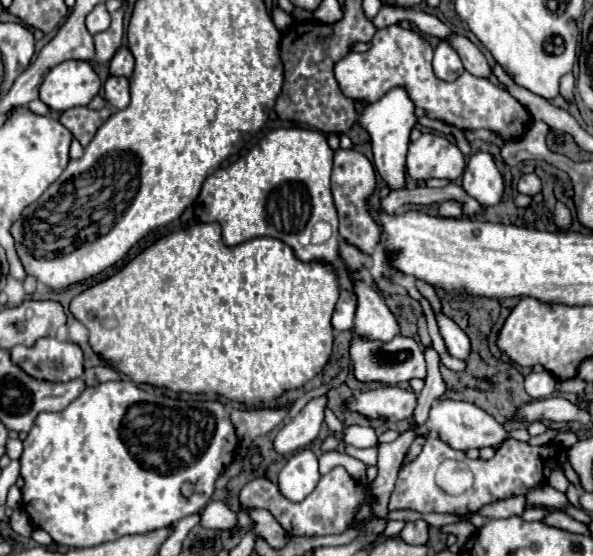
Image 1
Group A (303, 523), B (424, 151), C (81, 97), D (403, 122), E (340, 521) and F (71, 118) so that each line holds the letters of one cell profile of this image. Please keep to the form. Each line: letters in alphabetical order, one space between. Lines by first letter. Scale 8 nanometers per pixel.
A E
B
C
D
F

